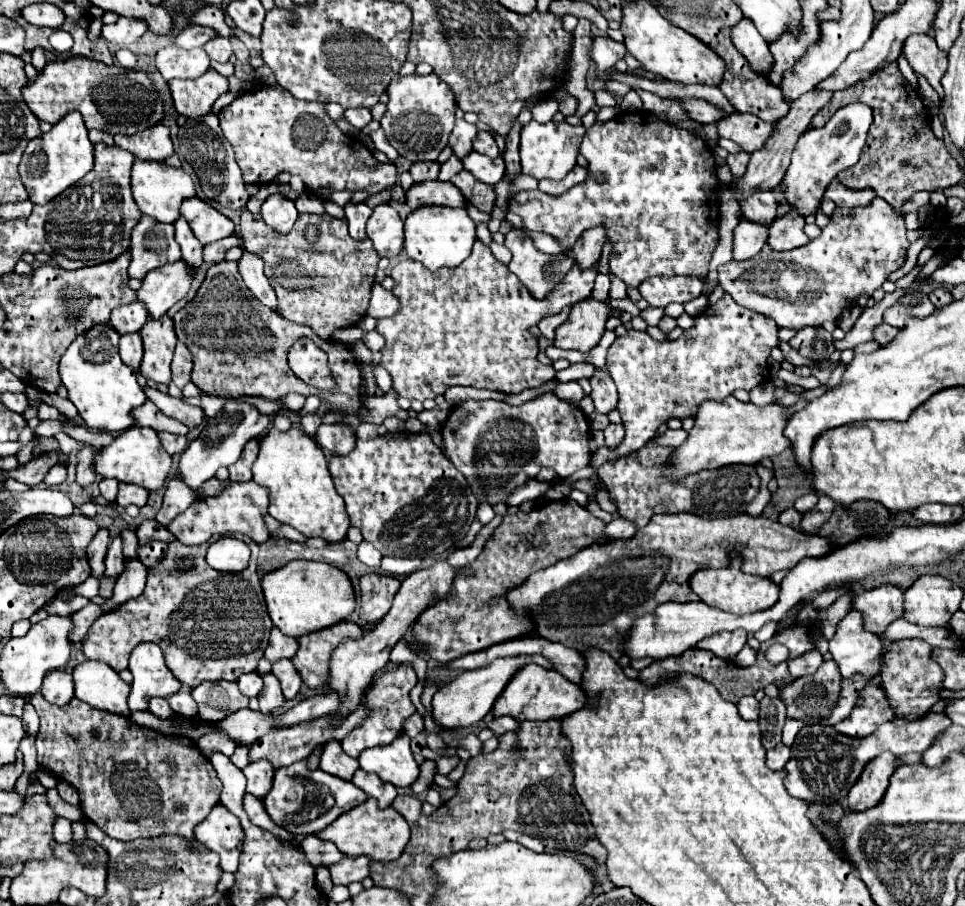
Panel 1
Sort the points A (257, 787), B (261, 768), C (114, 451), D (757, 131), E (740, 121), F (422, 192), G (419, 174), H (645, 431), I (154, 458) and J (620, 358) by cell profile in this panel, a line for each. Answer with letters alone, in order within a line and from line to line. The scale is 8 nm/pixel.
A B
C I
D E
F
G
H J

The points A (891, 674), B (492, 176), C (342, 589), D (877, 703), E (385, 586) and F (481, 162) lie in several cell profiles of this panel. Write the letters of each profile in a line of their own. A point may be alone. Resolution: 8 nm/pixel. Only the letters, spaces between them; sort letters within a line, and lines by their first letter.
A
B F
C
D
E

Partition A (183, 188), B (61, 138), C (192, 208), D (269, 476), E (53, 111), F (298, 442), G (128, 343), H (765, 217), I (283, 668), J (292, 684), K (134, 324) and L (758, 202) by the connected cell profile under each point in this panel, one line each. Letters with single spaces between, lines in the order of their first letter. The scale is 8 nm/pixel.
A
B
C
D F
E
G
H L
I J
K

